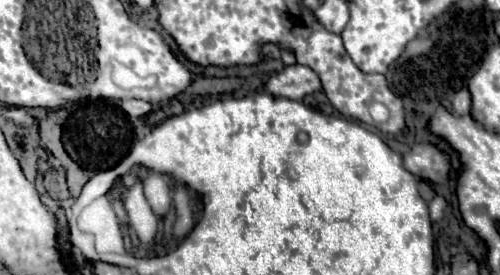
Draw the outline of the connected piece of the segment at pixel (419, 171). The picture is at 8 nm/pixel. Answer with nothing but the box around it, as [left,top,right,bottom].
[403,144,447,184]

